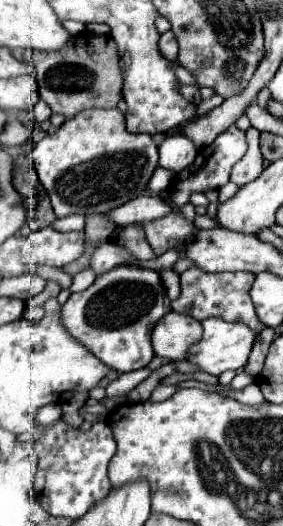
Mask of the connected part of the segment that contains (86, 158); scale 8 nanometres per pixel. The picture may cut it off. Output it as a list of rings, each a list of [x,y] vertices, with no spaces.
[[[86,109],[72,119],[66,119],[62,127],[58,127],[56,131],[48,133],[42,141],[38,141],[34,145],[32,159],[40,183],[50,195],[56,217],[68,217],[74,213],[92,215],[92,213],[108,213],[144,193],[158,165],[158,147],[154,139],[146,133],[140,135],[128,133],[124,125],[124,115],[118,109]]]

